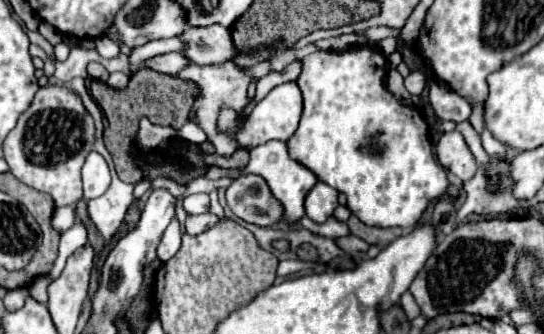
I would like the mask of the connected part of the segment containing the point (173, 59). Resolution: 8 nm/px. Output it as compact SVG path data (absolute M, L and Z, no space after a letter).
M171 52L171 54L165 54L165 56L157 56L157 60L149 60L149 68L157 70L157 72L163 72L163 74L169 74L169 76L175 76L179 74L183 68L187 68L191 64L191 60L183 54L177 54L177 52Z

